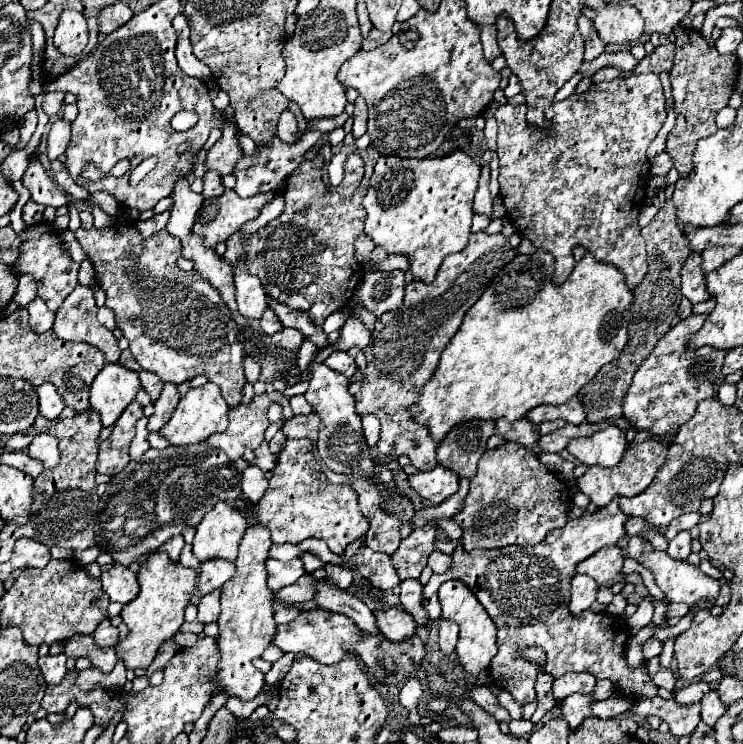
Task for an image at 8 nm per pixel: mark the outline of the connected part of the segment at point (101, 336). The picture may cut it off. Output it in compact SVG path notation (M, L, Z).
M77 286L55 312L53 332L61 340L87 342L105 354L105 362L119 362L117 338L97 322L97 306L89 286Z

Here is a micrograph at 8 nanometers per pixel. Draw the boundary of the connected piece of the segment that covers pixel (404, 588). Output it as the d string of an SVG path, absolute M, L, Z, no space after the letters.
M405 580L401 582L401 604L403 608L419 622L419 626L427 626L429 618L423 610L423 586L419 580Z

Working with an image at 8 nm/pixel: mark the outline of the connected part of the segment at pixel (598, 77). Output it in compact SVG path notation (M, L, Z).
M605 66L605 68L601 68L601 70L593 76L593 80L595 80L595 84L599 84L599 82L603 82L603 80L615 80L615 78L627 78L627 76L631 76L631 72L623 72L623 70L619 70L619 68Z

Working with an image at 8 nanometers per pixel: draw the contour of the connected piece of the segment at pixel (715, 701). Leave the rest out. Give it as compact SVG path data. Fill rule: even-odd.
M709 690L703 700L701 700L701 720L709 726L715 726L715 722L723 716L723 712L727 710L727 706L723 706L723 702L719 700L719 692L717 690Z

